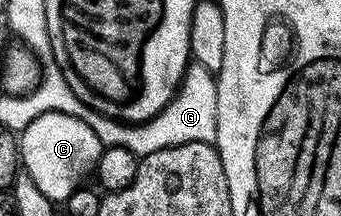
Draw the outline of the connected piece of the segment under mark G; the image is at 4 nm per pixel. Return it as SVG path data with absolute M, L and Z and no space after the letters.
M189 65L184 72L184 79L176 95L166 104L166 108L149 122L129 124L100 114L97 110L85 109L82 117L85 124L98 136L101 147L117 146L126 148L138 156L158 152L162 148L170 148L187 142L216 141L216 109L218 108L218 92L216 91L216 74L205 66Z

